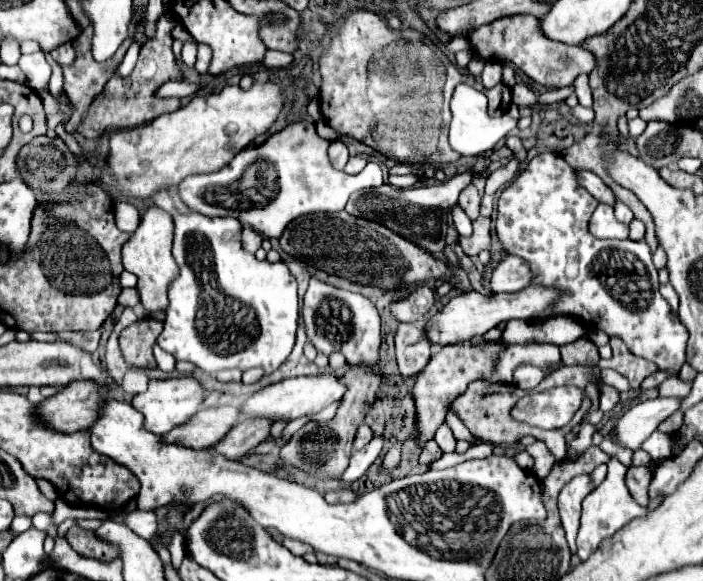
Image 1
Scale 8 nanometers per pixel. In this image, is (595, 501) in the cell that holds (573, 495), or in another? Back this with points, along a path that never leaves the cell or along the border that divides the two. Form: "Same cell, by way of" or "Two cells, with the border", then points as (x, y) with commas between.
Two cells, with the border (576, 553), (576, 538), (580, 529), (582, 502), (583, 499), (587, 495), (589, 495), (589, 493), (591, 493), (591, 491), (594, 491), (594, 488)

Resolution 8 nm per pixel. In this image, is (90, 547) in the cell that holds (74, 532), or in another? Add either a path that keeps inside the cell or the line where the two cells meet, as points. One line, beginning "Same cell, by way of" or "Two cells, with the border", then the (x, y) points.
Same cell, by way of (86, 539)

